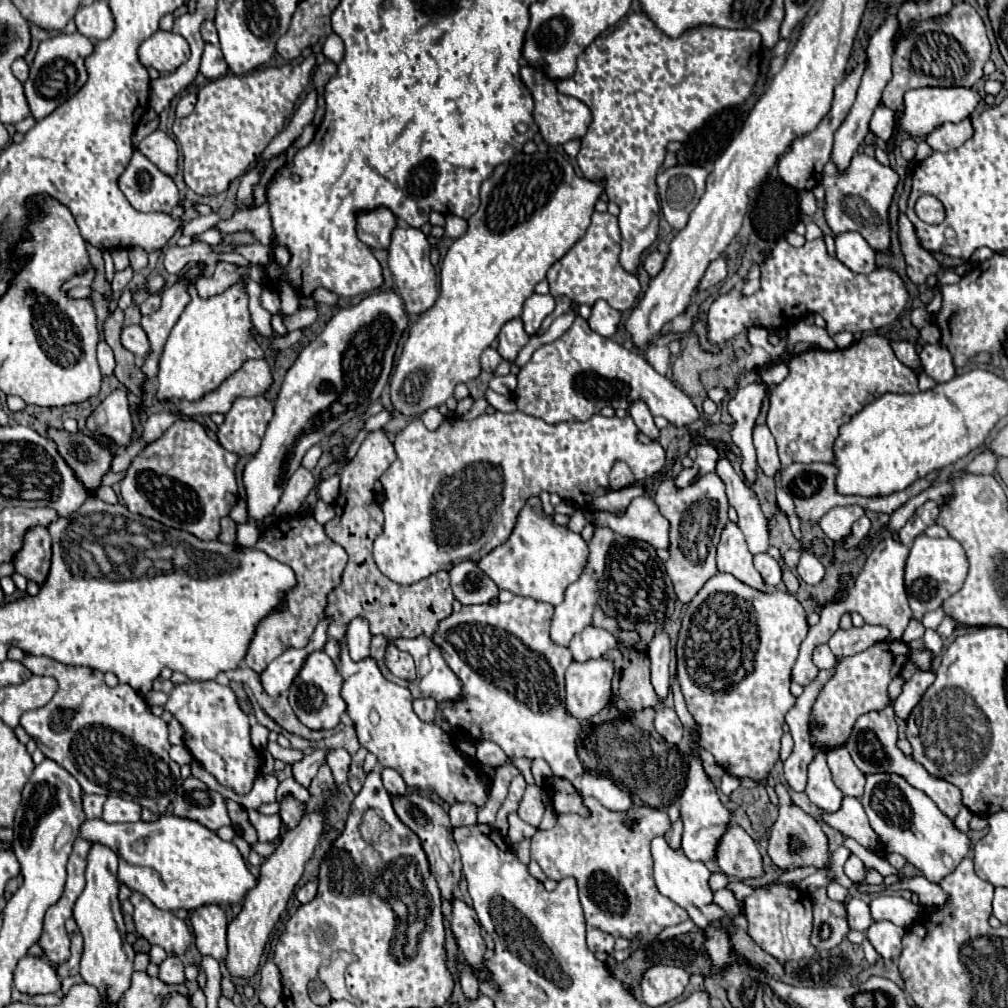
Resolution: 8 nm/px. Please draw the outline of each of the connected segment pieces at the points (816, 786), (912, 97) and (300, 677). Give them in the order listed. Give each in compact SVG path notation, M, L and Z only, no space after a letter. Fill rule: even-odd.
M814 747L814 759L808 767L808 785L806 785L808 799L818 805L822 811L838 811L842 803L842 791L834 785L830 769L826 765L826 751Z
M918 87L910 89L904 95L904 113L900 117L900 127L910 135L928 135L934 129L942 127L944 123L960 123L968 119L976 107L980 105L982 97L976 89L968 87Z
M314 651L306 657L302 671L296 675L294 683L290 685L290 707L294 709L296 717L310 729L334 729L340 723L340 715L346 711L346 701L340 695L342 677L336 671L336 663L324 653Z

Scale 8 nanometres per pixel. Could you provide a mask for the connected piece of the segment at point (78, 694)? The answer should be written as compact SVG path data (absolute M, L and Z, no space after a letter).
M16 647L8 651L8 657L12 661L22 661L34 675L52 676L58 681L58 691L50 703L34 711L26 711L20 717L20 725L38 743L38 749L44 753L44 757L64 767L80 783L84 793L118 795L122 799L130 799L142 807L148 807L152 813L166 811L170 801L176 797L176 791L182 787L180 767L168 757L170 741L166 723L150 711L142 695L122 683L116 687L108 687L104 681L104 673L90 667L70 667L44 655L20 655L20 649Z

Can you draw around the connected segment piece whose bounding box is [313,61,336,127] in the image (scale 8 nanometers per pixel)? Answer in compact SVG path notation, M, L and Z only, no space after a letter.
M332 61L322 63L316 73L314 73L314 85L316 85L317 92L317 110L313 120L313 125L318 127L322 122L325 114L325 99L324 99L324 85L336 75L336 65Z

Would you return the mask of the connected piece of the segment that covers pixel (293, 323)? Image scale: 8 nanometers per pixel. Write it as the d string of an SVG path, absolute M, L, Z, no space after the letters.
M298 309L294 315L288 315L284 317L284 325L288 331L294 331L294 329L304 329L308 327L310 323L316 321L316 309Z

